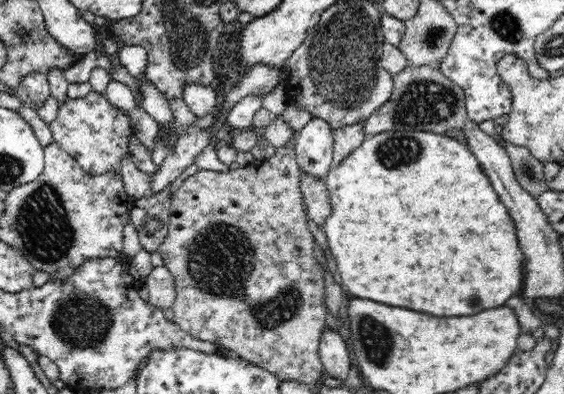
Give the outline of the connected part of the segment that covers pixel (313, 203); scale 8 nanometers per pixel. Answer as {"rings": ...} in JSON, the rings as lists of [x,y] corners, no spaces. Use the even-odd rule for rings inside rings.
{"rings":[[[304,170],[300,172],[299,181],[307,217],[316,223],[316,226],[322,228],[332,216],[330,190],[322,178],[312,176],[310,172]]]}

